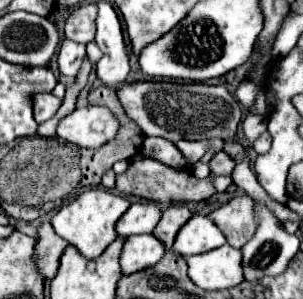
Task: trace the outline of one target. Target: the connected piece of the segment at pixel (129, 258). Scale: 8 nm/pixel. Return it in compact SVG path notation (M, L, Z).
M154 234L130 236L126 238L120 256L122 274L134 274L138 270L146 270L158 264L158 260L162 260L164 254L166 254L166 246Z

